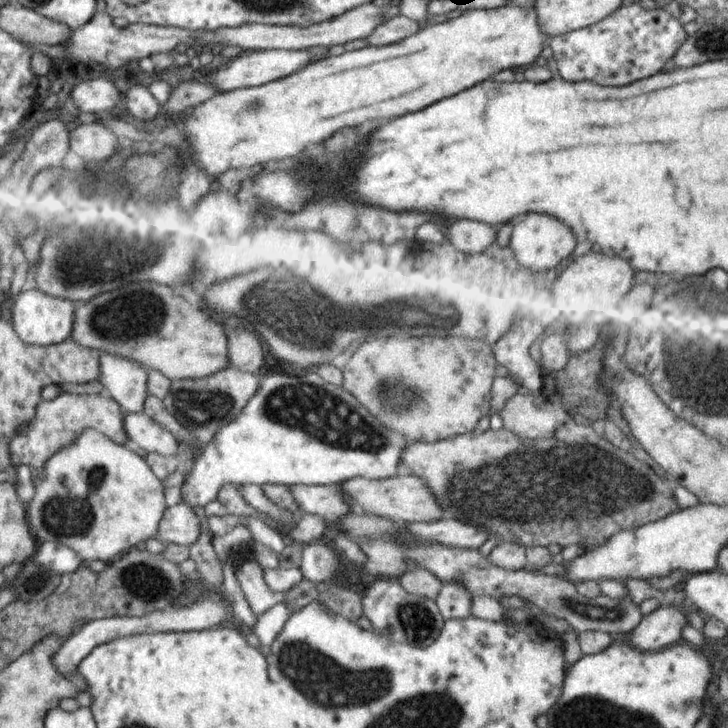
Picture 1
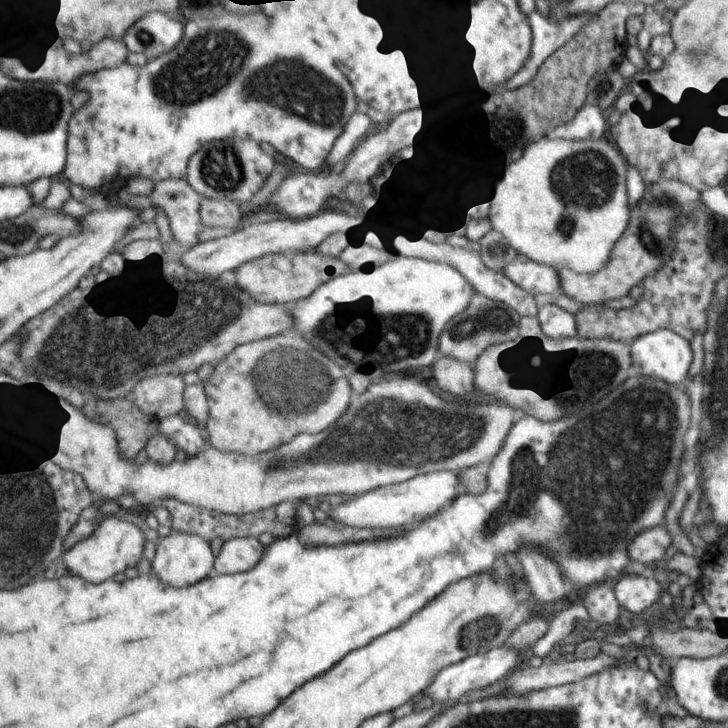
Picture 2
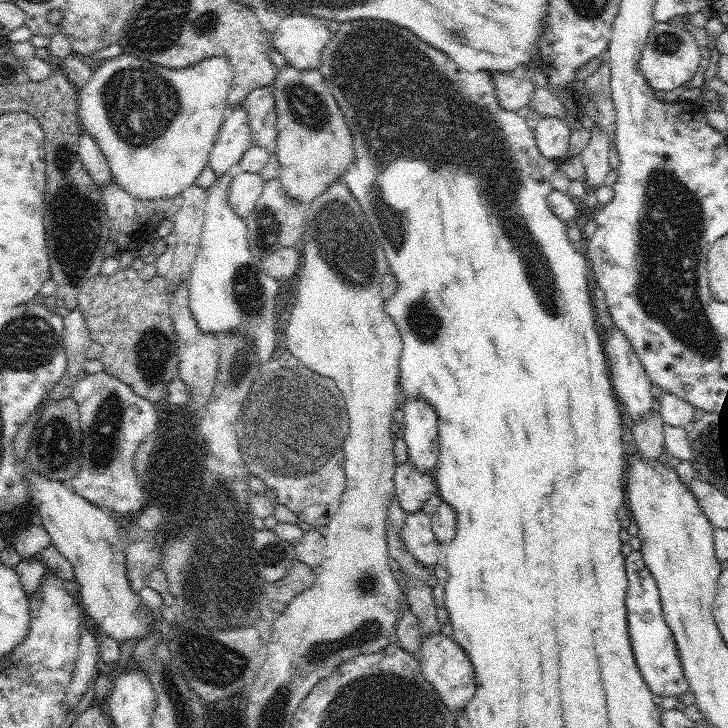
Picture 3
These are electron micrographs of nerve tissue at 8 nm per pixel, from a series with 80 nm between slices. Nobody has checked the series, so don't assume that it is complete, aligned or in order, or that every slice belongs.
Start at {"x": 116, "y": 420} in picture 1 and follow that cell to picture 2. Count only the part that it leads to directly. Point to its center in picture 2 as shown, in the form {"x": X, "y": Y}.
{"x": 646, "y": 244}

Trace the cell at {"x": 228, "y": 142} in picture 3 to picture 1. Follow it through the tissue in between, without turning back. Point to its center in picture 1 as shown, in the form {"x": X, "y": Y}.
{"x": 144, "y": 432}

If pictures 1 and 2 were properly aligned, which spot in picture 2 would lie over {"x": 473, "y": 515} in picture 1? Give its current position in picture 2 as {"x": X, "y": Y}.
{"x": 186, "y": 286}

